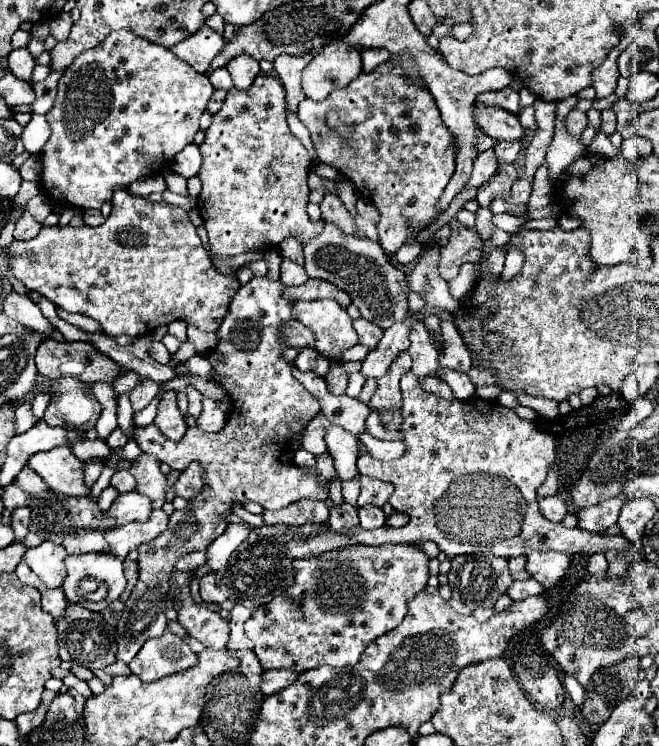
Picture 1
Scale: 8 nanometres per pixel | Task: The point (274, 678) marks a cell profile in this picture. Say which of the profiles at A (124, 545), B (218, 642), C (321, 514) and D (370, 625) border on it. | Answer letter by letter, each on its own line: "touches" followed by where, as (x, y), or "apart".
A: apart
B: apart
C: apart
D: touches (282, 669)

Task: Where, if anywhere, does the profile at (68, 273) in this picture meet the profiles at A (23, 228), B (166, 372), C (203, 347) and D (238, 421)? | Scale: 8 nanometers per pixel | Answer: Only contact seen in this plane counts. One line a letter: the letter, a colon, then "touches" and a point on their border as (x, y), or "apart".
A: touches (29, 239)
B: touches (143, 335)
C: touches (201, 329)
D: touches (228, 308)

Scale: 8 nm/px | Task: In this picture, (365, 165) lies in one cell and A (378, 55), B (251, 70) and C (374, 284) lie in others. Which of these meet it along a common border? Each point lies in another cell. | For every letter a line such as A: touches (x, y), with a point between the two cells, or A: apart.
A: touches (375, 67)
B: apart
C: touches (384, 250)

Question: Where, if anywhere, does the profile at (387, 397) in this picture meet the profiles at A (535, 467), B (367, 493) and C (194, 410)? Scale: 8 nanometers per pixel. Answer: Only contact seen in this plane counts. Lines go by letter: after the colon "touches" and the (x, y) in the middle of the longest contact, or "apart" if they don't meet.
A: touches (401, 399)
B: apart
C: apart

